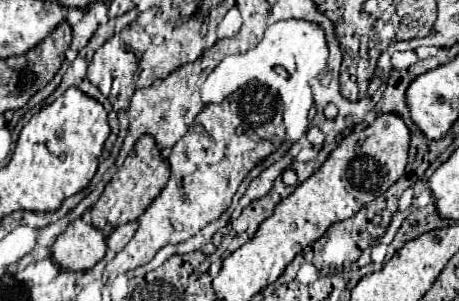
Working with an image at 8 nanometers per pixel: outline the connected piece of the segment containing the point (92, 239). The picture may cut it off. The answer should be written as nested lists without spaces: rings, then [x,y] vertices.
[[[81,218],[71,222],[51,248],[53,260],[61,270],[89,270],[105,256],[105,250],[103,232]]]

